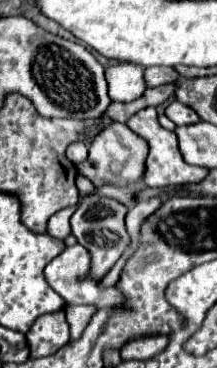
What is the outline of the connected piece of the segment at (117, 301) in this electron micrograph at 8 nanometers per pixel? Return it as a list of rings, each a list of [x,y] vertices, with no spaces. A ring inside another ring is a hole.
[[[77,243],[73,247],[67,247],[61,255],[57,255],[45,267],[43,275],[45,275],[45,281],[51,285],[51,289],[55,289],[65,299],[67,305],[93,305],[97,311],[125,307],[125,297],[119,291],[119,287],[111,285],[101,289],[101,283],[89,275],[89,269],[91,269],[91,255],[83,245]]]

